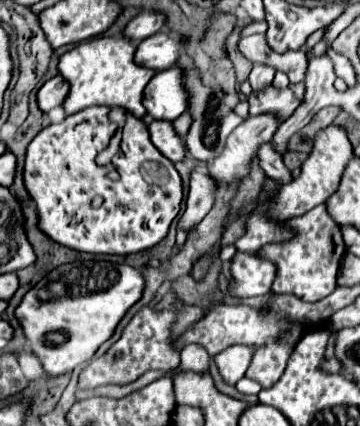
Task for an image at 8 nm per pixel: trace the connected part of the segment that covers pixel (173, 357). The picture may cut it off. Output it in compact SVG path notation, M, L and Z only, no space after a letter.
M144 306L124 328L120 340L114 342L106 354L98 356L84 368L78 386L82 390L88 390L104 384L130 384L148 370L174 370L180 362L180 352L172 350L170 338L170 326L174 320L176 316L168 310L154 312L150 306Z

